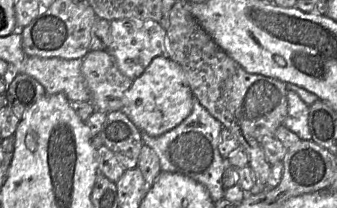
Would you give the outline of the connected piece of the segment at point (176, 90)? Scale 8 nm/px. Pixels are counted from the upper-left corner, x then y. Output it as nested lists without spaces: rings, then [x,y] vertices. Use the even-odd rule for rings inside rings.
[[[157,56],[145,71],[132,81],[126,92],[124,112],[141,132],[158,137],[188,117],[193,101],[193,93],[181,66],[168,56]]]

